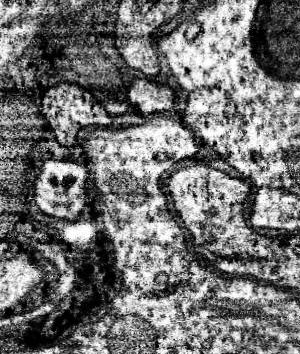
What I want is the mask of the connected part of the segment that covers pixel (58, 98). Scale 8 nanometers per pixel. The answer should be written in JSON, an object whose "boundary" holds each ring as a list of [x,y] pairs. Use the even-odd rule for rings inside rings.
{"boundary":[[[56,83],[42,91],[42,115],[48,127],[54,131],[54,137],[60,145],[70,147],[76,139],[78,129],[88,125],[112,125],[112,119],[106,115],[104,107],[90,95],[90,91],[82,89],[76,83]]]}

